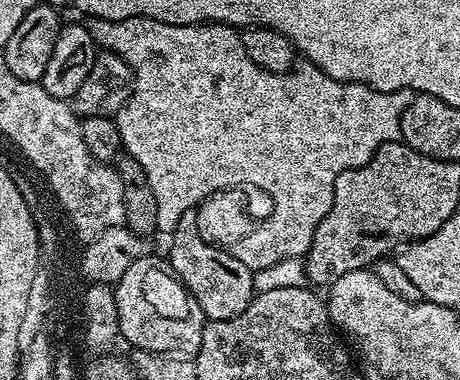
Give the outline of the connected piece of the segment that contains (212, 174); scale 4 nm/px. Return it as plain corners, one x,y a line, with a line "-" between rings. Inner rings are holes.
89,18
87,22
94,42
102,51
117,54
133,69
133,93
125,102
125,107
115,116
117,131
121,137
124,153
129,154
147,172
147,181
151,184
151,192
155,192
155,208
157,209
157,229
162,235
172,234
179,216
183,212
194,209
197,203
216,190
226,190
228,186
258,186
273,190
273,198
277,198
277,218
261,230
261,234
253,234
249,242
241,245
241,260
247,268
257,271
279,264
288,258
300,259
309,253
315,228
319,228
319,220
331,212
333,189
339,172
359,168
371,160
371,156
388,142
396,142
401,137
401,117
407,104
413,99
414,91
396,90
395,92
379,92
370,86
358,82
340,82
323,73
318,66
312,66
307,61
294,65
288,74
276,74
257,66
247,56
241,43
241,35
234,27
224,26
222,22
207,22
199,26
180,26
179,24
163,24
153,18
128,18
118,22
108,22
102,18

